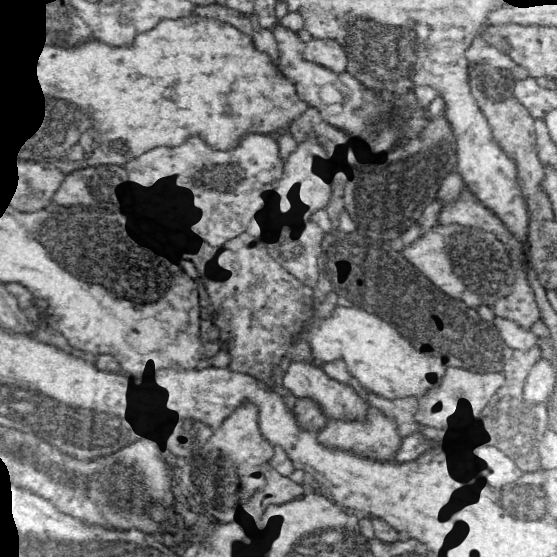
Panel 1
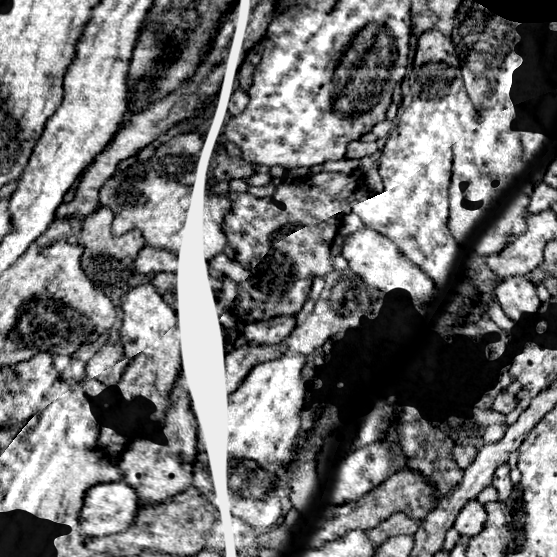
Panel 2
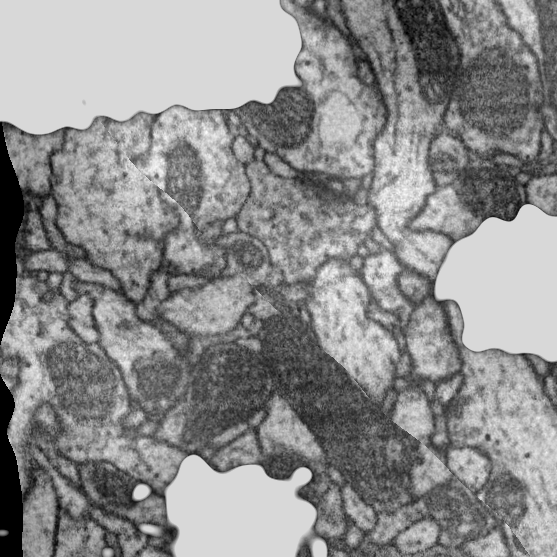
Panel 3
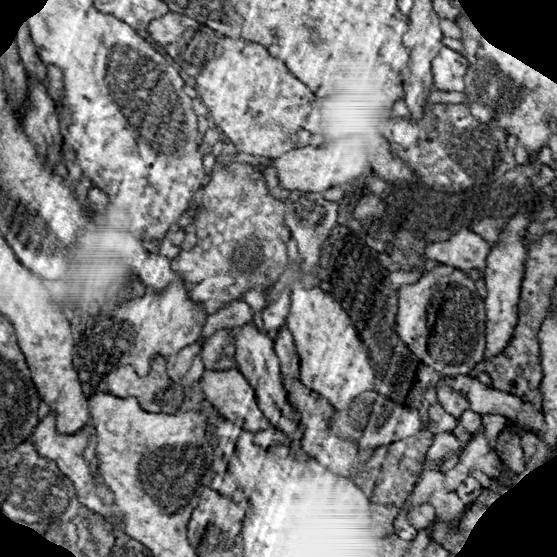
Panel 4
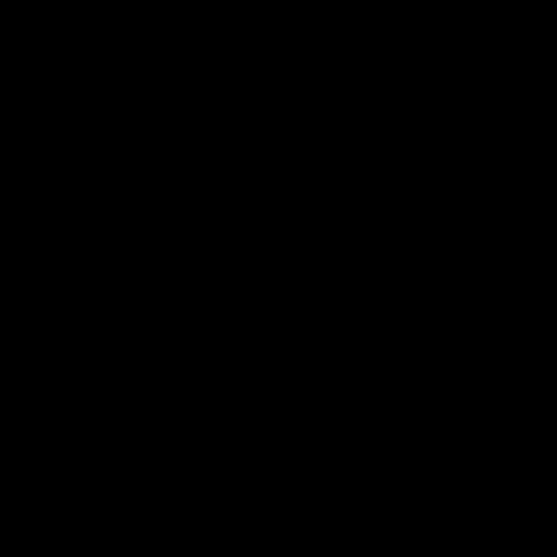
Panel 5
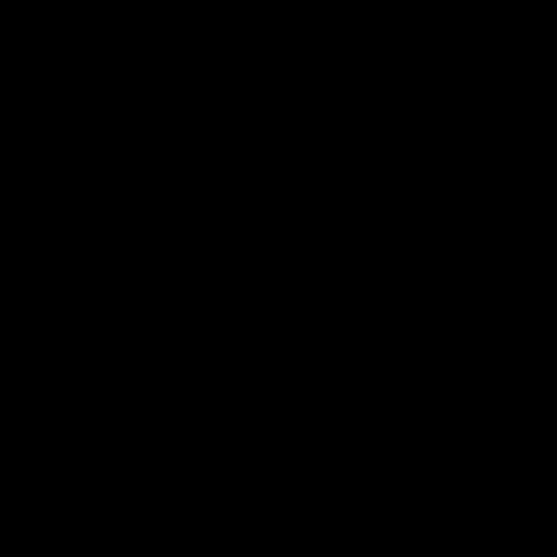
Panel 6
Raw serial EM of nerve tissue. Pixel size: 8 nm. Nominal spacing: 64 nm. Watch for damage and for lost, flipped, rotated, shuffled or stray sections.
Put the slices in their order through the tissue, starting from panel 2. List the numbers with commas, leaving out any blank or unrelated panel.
2, 4, 1, 3

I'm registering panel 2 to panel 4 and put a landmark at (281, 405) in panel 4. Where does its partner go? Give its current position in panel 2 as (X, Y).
(145, 389)

